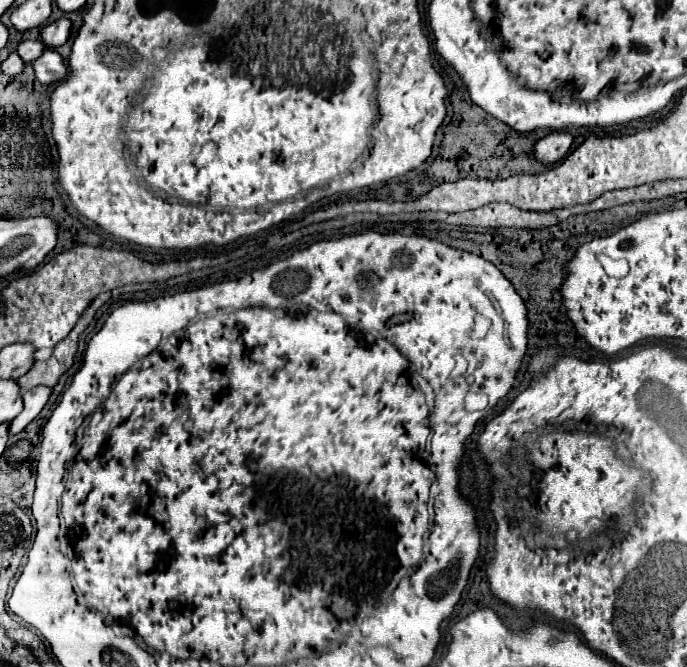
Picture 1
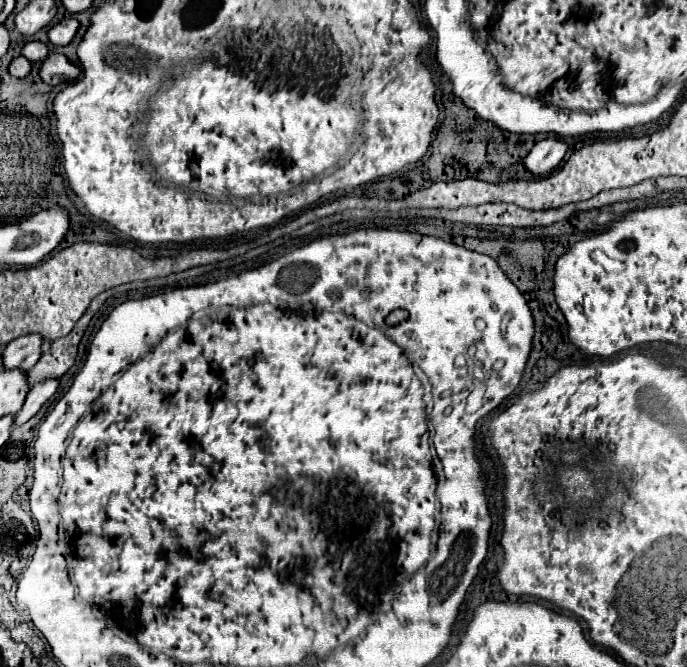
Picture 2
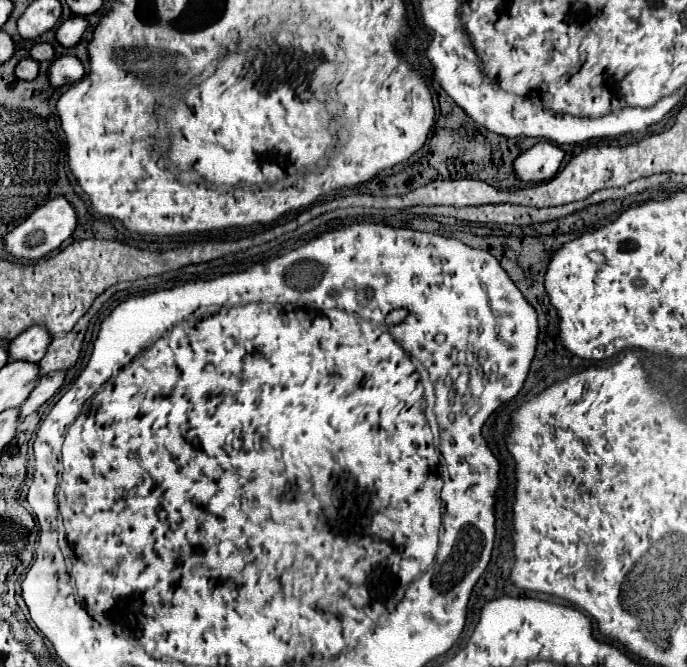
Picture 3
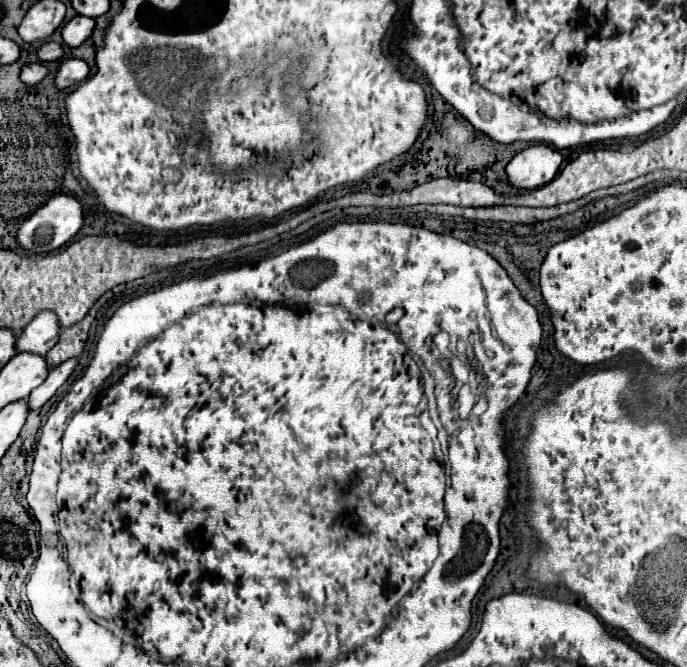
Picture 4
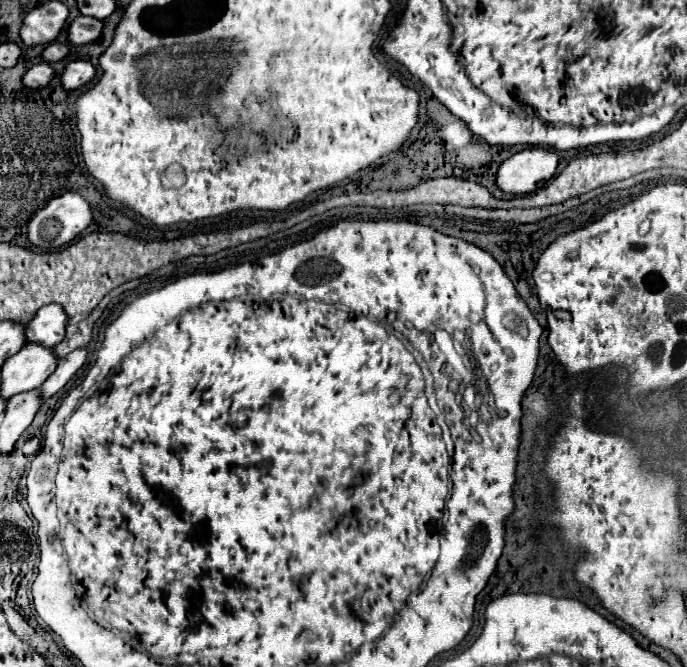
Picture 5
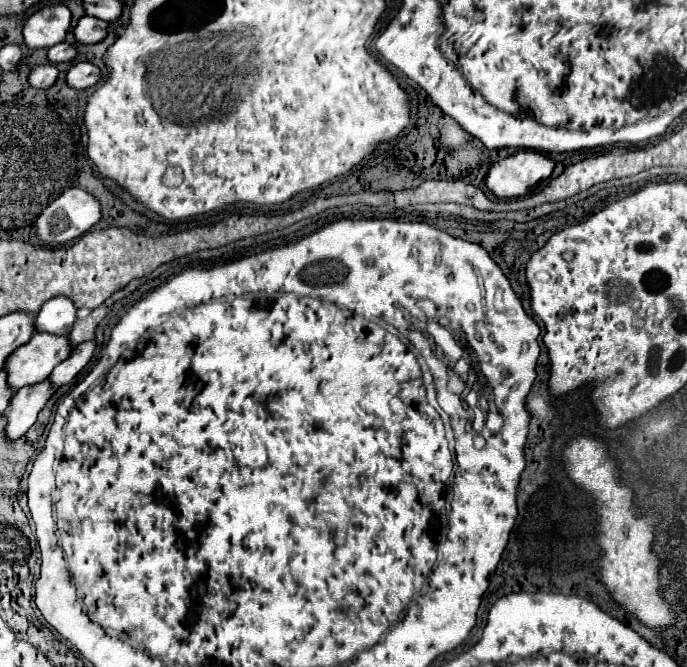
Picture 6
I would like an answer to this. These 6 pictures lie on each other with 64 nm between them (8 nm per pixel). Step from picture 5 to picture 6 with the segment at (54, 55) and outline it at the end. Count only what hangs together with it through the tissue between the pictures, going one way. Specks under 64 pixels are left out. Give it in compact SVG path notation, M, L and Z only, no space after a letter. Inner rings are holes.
M60 42L60 44L56 44L56 46L52 46L52 48L48 50L48 60L50 60L50 64L72 62L76 56L78 56L78 50L76 50L72 44L68 44L68 42Z

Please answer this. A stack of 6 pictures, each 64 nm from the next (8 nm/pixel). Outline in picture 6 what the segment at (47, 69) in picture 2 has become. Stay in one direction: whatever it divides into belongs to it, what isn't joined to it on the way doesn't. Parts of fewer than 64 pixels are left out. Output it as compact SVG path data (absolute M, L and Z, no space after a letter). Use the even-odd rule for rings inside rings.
M78 62L78 64L74 64L70 68L66 80L76 90L92 88L100 80L100 68L94 66L94 64L90 64L90 62Z

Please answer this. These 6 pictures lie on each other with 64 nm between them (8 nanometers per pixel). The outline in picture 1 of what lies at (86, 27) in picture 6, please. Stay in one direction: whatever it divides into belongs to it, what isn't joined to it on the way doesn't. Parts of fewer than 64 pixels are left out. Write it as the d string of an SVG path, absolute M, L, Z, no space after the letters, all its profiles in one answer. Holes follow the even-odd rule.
M60 18L60 20L44 26L40 34L42 34L42 42L46 46L56 48L56 46L62 46L68 42L70 32L72 32L72 22L68 18Z

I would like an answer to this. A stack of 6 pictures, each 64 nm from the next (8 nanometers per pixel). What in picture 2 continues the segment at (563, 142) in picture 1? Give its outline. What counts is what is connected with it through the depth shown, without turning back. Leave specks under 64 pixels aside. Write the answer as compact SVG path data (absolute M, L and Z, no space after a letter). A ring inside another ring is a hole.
M546 138L534 144L534 148L522 160L522 164L534 176L548 176L562 162L564 154L566 154L566 144L562 140Z

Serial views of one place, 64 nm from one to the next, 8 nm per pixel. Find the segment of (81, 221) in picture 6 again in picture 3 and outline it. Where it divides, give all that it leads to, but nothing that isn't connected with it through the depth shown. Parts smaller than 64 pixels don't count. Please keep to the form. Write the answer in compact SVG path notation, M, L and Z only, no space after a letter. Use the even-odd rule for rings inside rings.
M54 198L50 202L46 202L44 206L40 206L32 216L28 216L20 226L16 226L12 232L8 232L6 236L6 250L10 256L16 258L26 258L26 260L38 260L50 252L54 252L64 240L68 240L72 236L72 232L76 230L78 218L76 218L76 210L74 206L66 200L66 198Z

